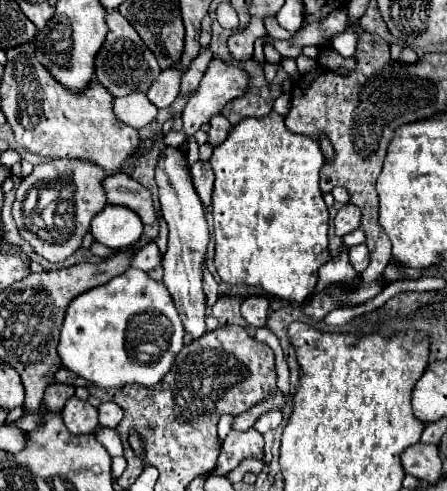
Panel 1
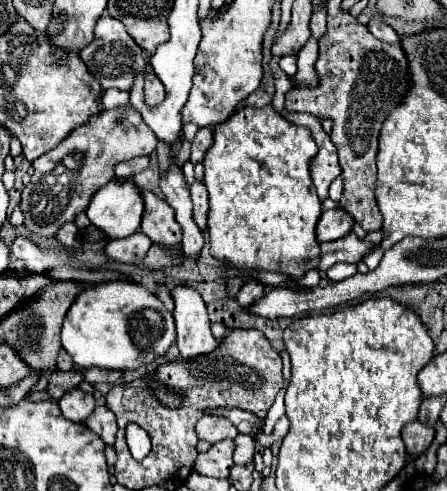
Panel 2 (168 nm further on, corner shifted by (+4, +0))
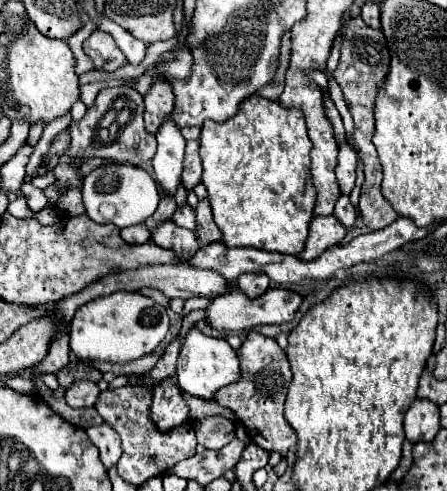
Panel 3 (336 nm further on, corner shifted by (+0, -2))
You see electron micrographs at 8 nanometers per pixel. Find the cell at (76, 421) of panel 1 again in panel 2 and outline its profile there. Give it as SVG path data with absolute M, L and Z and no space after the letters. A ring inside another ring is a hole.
M71 389L71 393L65 393L59 399L59 407L61 407L65 419L69 419L73 423L83 423L87 419L87 415L93 413L97 403L95 403L93 395L83 393L81 389Z

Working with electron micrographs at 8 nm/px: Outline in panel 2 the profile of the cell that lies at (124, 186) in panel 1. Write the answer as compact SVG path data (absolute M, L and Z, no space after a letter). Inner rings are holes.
M141 189L145 213L143 213L143 223L141 231L153 241L161 245L177 245L181 243L181 229L179 223L175 221L175 211L167 201L159 199L155 193Z

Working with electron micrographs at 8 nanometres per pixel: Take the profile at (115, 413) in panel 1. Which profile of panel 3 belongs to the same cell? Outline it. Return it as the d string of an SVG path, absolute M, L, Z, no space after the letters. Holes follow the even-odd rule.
M103 423L101 427L87 427L85 433L99 447L101 463L105 465L105 469L111 469L121 457L119 435L115 435L115 431L111 431L111 427L107 427L107 423Z

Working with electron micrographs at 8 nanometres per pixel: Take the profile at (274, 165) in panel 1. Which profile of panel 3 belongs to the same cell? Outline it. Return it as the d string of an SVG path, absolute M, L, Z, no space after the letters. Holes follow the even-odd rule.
M251 95L247 101L243 101L237 115L225 123L211 119L203 123L199 137L199 157L203 161L201 183L207 187L213 219L221 229L223 243L227 243L227 247L255 247L287 255L299 255L303 251L315 205L313 185L309 183L311 147L313 143L307 137L301 111L279 107L277 101L265 99L261 95Z

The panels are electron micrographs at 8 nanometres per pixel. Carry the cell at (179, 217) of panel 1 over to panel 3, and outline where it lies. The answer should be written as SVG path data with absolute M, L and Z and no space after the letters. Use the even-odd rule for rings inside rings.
M193 327L187 333L187 337L183 341L183 347L179 351L179 359L177 359L177 379L179 379L179 387L185 393L189 393L191 397L205 399L205 401L215 401L215 393L221 387L227 387L227 385L237 383L241 379L239 357L235 353L235 349L231 349L225 339L207 337L197 327Z

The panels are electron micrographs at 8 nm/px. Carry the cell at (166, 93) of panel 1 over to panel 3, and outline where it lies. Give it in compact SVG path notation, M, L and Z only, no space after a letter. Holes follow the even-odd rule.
M157 81L145 95L145 127L151 135L173 113L173 91L167 81Z

